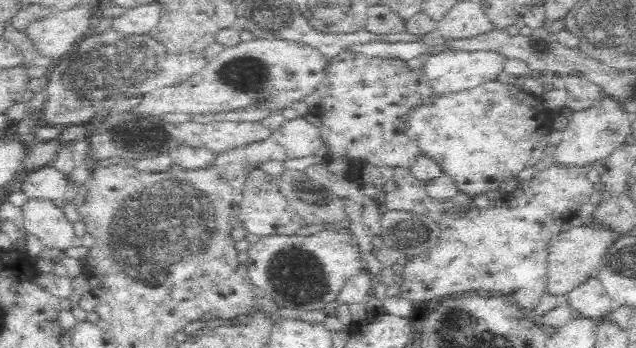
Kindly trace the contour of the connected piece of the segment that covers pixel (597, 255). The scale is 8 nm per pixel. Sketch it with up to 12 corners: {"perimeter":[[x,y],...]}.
{"perimeter":[[573,221],[549,244],[547,291],[564,293],[599,275],[620,237]]}

